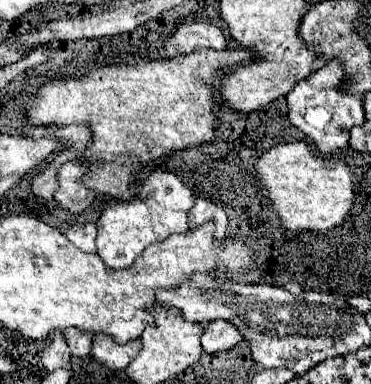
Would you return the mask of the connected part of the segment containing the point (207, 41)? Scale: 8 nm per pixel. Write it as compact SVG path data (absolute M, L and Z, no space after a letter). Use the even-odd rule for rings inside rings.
M185 22L177 26L165 40L167 56L189 54L189 52L195 52L197 48L225 50L227 40L217 26L205 24L205 22Z

